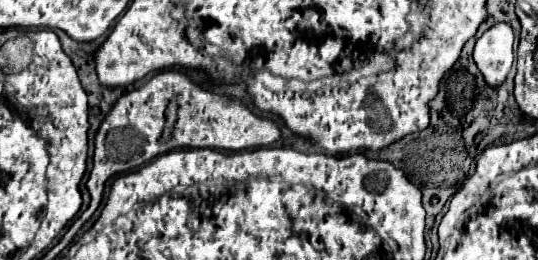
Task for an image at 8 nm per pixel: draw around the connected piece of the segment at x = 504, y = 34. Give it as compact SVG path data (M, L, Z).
M507 22L491 26L475 44L473 60L489 86L499 86L513 64L513 28Z

